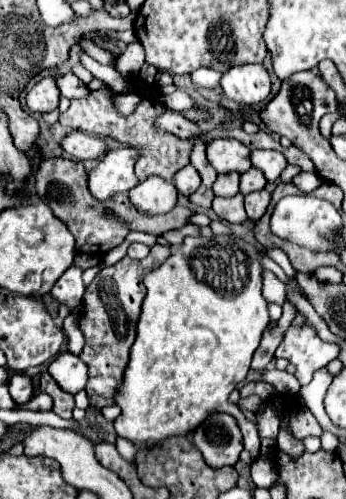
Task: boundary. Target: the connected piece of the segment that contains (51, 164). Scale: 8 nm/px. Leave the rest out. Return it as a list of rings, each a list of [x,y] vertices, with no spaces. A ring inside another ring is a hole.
[[[51,157],[43,159],[39,163],[39,171],[35,175],[35,193],[37,197],[51,207],[55,217],[59,217],[69,231],[75,237],[75,247],[79,253],[93,253],[93,255],[105,255],[109,249],[117,247],[123,243],[123,239],[131,231],[143,231],[143,233],[153,233],[153,235],[163,235],[165,231],[181,229],[183,225],[189,223],[189,219],[195,215],[193,209],[175,205],[173,211],[167,215],[145,215],[139,213],[131,203],[127,193],[117,193],[113,199],[99,201],[91,195],[87,187],[87,169],[81,161],[65,159],[65,157]]]

